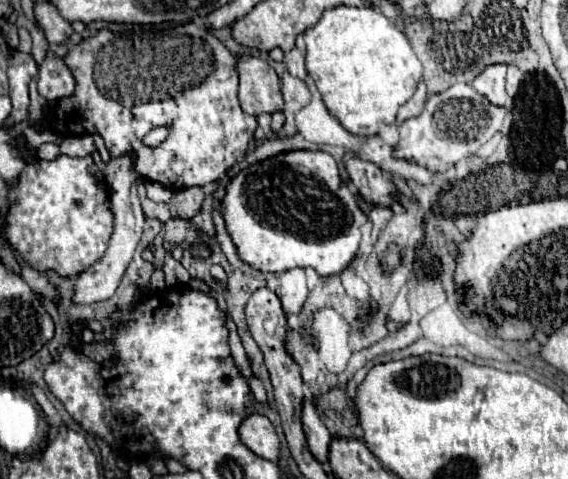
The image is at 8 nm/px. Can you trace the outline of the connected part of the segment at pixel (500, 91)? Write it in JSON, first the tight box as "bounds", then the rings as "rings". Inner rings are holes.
{"bounds":[473,63,507,105],"rings":[[[495,63],[495,65],[489,65],[481,75],[475,77],[473,87],[475,87],[481,95],[485,95],[491,103],[507,105],[505,73],[507,73],[507,63]]]}

